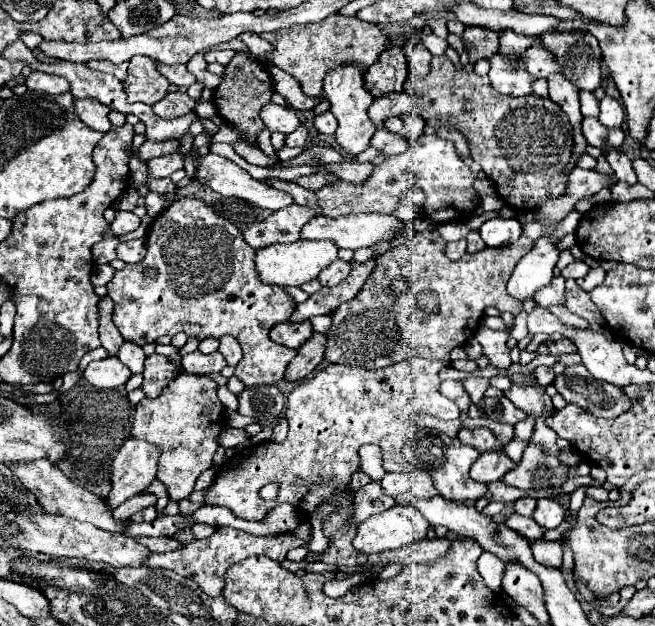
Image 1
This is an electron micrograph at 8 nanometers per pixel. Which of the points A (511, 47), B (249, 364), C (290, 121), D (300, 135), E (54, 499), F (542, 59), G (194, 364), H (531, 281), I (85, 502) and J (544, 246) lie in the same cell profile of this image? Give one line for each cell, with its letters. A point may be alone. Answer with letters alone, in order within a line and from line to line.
A F
B
C
D
E I
G
H J

